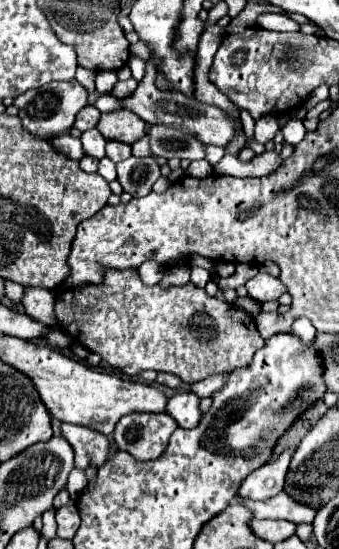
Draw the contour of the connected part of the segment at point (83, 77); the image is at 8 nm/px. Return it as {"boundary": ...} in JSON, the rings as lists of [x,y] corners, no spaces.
{"boundary":[[[78,68],[76,70],[76,80],[92,94],[94,92],[94,78],[96,78],[96,72],[94,70],[88,70],[88,68]]]}

